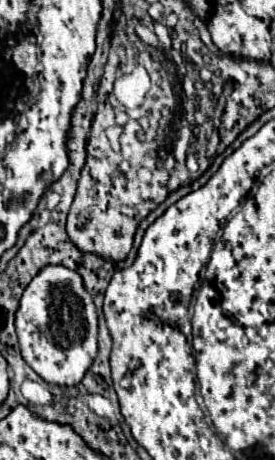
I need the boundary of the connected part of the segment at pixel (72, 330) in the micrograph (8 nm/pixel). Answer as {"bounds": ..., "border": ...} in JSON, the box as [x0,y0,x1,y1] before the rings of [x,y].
{"bounds":[16,267,98,387],"border":[[[44,267],[26,287],[20,309],[16,311],[16,333],[24,361],[50,385],[74,387],[78,385],[98,355],[98,319],[90,293],[82,285],[82,277],[66,267]]]}

